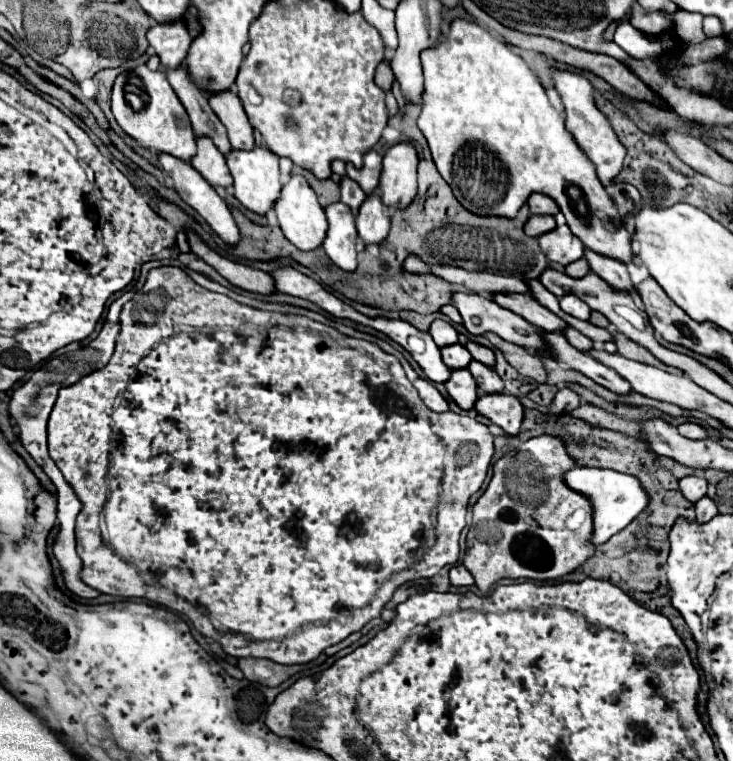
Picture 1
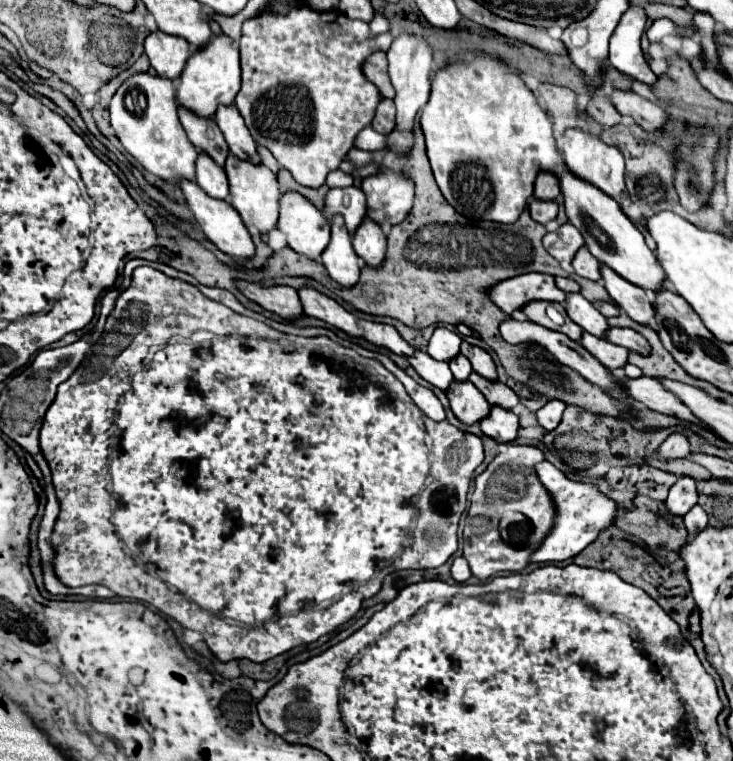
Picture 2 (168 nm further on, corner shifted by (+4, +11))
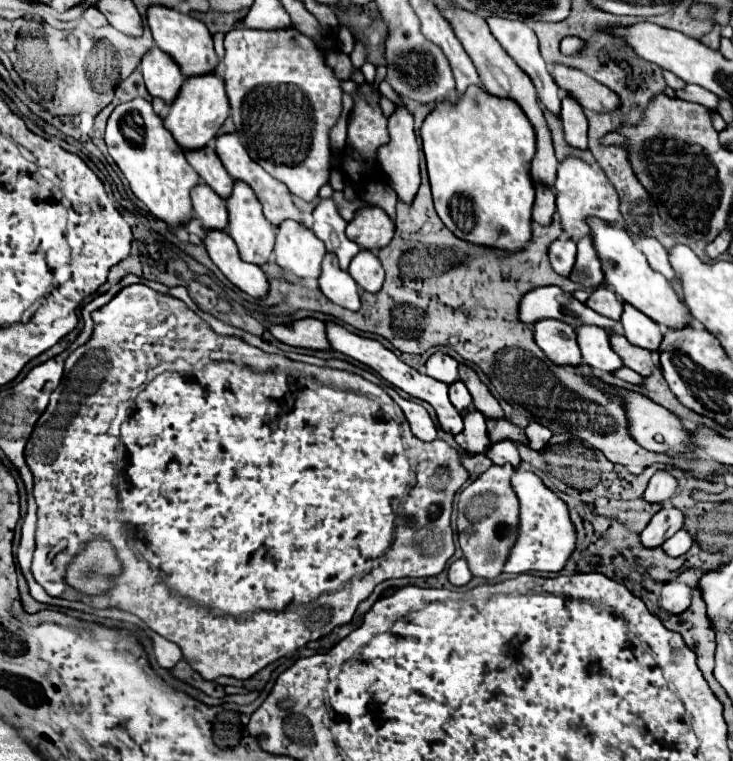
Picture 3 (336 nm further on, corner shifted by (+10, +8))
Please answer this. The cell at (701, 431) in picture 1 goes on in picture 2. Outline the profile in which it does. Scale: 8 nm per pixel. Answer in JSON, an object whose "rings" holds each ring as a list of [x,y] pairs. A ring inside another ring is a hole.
{"rings":[[[679,432],[671,434],[659,448],[659,456],[663,460],[679,460],[679,458],[685,458],[689,452],[689,444],[687,444],[687,438]]]}

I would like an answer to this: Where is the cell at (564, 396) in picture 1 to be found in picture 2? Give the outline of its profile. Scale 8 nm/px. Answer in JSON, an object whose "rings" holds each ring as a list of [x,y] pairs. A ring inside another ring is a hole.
{"rings":[[[553,400],[553,402],[547,402],[541,410],[537,410],[537,422],[545,428],[545,430],[555,430],[561,422],[561,416],[563,416],[563,410],[565,410],[565,404],[561,400]]]}

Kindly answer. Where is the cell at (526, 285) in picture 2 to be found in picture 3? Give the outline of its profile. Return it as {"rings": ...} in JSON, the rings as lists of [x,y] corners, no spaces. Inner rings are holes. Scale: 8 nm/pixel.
{"rings":[[[557,285],[535,287],[531,289],[531,293],[525,293],[523,301],[519,301],[519,319],[525,323],[535,323],[539,319],[557,319],[571,327],[591,323],[607,331],[615,325],[615,321],[601,317]]]}

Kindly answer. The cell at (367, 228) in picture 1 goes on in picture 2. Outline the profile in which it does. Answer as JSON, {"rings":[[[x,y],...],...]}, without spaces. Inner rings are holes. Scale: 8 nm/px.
{"rings":[[[365,218],[365,226],[357,230],[353,236],[353,250],[357,256],[363,258],[363,262],[369,268],[381,268],[385,260],[385,250],[387,250],[387,240],[381,232],[379,226],[373,226],[369,218]]]}

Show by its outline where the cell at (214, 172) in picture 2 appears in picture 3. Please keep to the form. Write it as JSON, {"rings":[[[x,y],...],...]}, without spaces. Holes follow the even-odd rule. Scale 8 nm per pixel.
{"rings":[[[199,183],[191,189],[193,209],[197,217],[203,221],[203,229],[225,229],[227,227],[227,209],[225,201],[207,185]]]}

